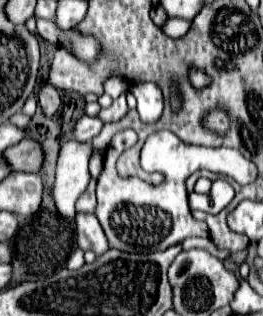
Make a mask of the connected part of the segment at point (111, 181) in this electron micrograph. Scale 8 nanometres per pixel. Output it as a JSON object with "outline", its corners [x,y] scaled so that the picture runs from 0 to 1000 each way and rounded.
{"outline":[[[475,405],[430,430],[399,475],[392,538],[369,570],[369,658],[361,684],[376,690],[392,734],[414,759],[422,785],[452,785],[468,797],[529,797],[567,804],[589,791],[627,791],[658,772],[681,772],[688,759],[719,747],[795,747],[787,709],[757,703],[726,684],[719,633],[703,582],[681,595],[681,608],[650,614],[650,595],[620,595],[627,582],[567,582],[536,563],[468,563],[445,551],[437,513],[460,494],[468,475],[506,462],[521,449],[521,424],[498,405]]]}

